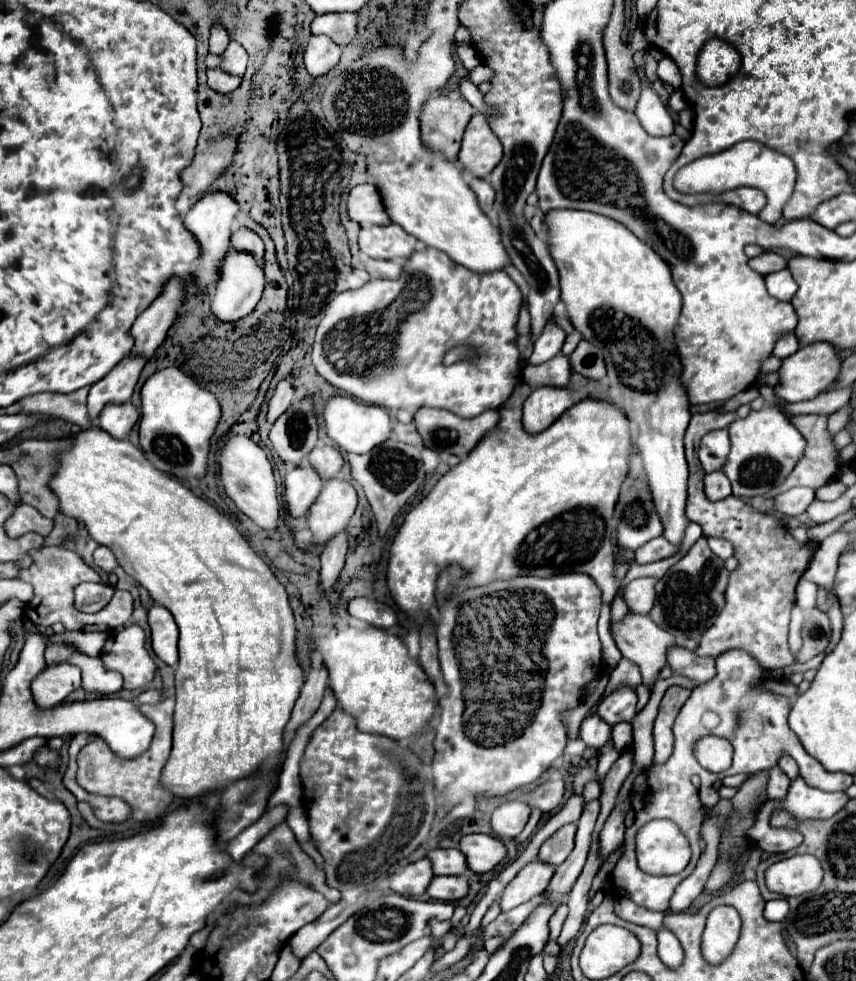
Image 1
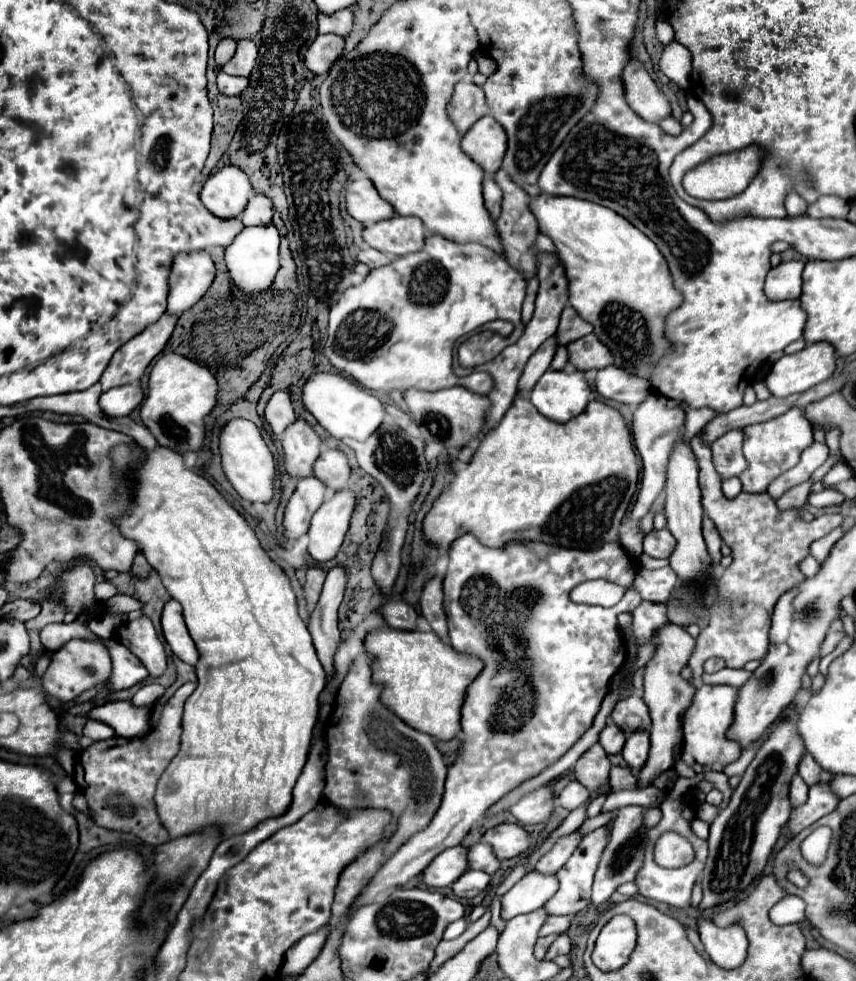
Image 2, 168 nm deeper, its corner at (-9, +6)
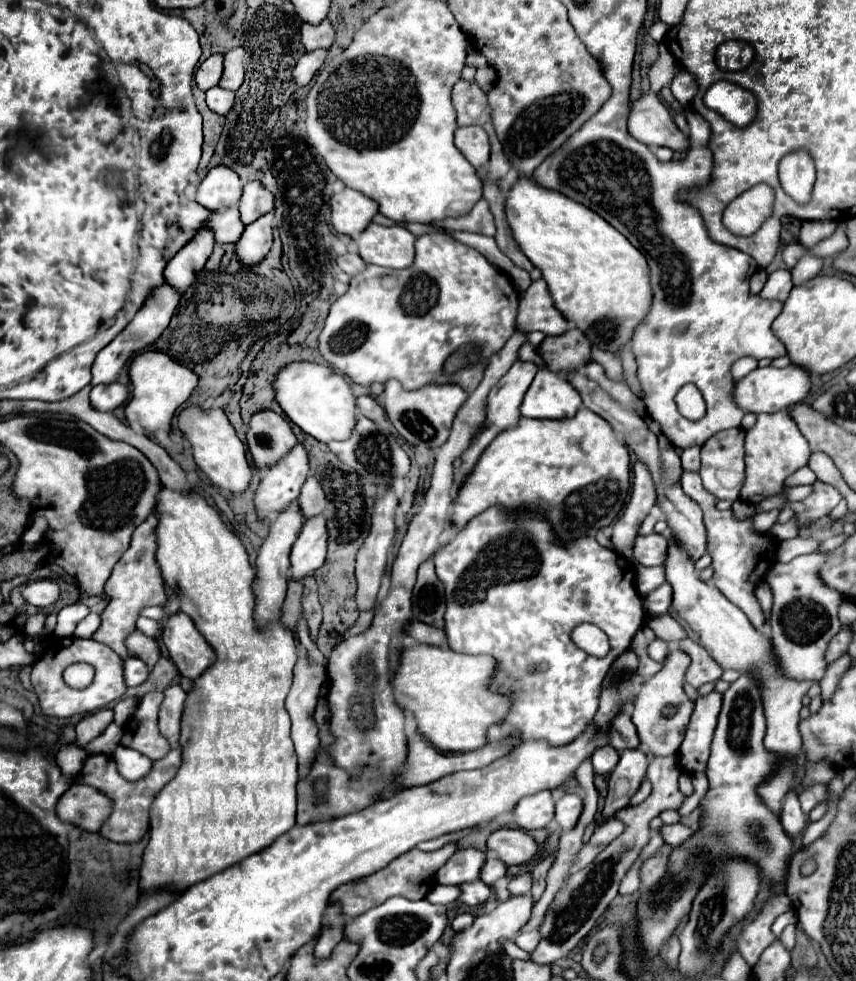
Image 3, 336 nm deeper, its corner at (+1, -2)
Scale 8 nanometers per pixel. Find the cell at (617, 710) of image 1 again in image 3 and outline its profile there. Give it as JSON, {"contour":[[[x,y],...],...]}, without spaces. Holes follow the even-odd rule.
{"contour":[[[621,713],[613,723],[611,723],[611,745],[621,753],[625,749],[637,749],[641,745],[635,725],[631,723],[629,713]]]}

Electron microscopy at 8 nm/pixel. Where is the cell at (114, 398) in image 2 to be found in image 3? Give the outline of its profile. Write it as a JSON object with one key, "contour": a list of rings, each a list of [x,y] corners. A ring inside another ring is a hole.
{"contour":[[[113,381],[109,385],[95,385],[91,389],[91,405],[99,411],[113,411],[127,399],[129,391],[125,385]]]}

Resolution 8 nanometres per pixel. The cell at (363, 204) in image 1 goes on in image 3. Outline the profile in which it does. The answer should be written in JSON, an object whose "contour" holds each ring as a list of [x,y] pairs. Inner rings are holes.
{"contour":[[[345,187],[341,193],[333,195],[333,219],[331,225],[337,233],[357,235],[361,233],[377,213],[377,203],[363,193]]]}

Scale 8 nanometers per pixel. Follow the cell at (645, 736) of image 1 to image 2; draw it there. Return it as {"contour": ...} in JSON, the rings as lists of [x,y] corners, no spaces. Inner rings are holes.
{"contour":[[[721,669],[713,675],[703,673],[703,681],[705,683],[729,683],[733,687],[743,687],[749,681],[751,673],[745,669]]]}

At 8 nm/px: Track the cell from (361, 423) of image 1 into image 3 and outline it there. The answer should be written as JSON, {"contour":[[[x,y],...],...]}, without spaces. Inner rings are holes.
{"contour":[[[293,361],[277,371],[273,389],[283,413],[321,443],[343,441],[347,435],[351,435],[351,427],[355,427],[355,395],[349,387],[349,381],[329,365]]]}

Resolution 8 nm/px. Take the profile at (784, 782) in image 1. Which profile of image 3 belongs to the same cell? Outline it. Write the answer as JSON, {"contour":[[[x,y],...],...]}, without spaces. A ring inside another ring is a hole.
{"contour":[[[789,791],[785,795],[783,811],[781,811],[781,823],[783,823],[783,829],[787,831],[787,835],[791,835],[791,837],[799,837],[807,825],[807,815],[801,811],[799,799],[793,791]]]}

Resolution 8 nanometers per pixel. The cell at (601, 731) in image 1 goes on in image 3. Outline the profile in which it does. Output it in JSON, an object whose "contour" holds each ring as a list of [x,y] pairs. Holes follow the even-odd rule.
{"contour":[[[605,745],[603,749],[595,751],[593,757],[591,757],[593,771],[595,771],[597,775],[609,775],[609,773],[615,769],[617,761],[619,761],[619,753],[617,753],[611,745]]]}

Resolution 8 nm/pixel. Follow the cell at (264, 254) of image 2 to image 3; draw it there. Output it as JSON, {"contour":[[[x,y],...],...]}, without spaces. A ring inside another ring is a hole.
{"contour":[[[267,213],[245,227],[243,237],[237,243],[237,255],[243,265],[255,265],[267,255],[273,243],[271,233],[273,233],[273,213]]]}

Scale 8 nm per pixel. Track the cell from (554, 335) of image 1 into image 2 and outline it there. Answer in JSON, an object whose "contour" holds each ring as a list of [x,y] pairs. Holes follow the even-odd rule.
{"contour":[[[557,335],[549,337],[529,359],[529,363],[521,375],[521,381],[519,381],[519,395],[525,395],[525,397],[529,395],[529,391],[535,387],[535,383],[541,379],[541,375],[549,369],[555,351],[557,351]]]}

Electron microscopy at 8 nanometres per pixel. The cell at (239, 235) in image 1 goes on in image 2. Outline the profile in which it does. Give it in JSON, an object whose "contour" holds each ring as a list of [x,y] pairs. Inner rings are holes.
{"contour":[[[253,195],[241,213],[245,227],[267,227],[273,217],[273,205],[265,195]]]}

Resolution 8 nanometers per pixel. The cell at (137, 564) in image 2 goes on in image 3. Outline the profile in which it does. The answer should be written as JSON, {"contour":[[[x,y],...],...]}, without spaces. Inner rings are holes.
{"contour":[[[155,511],[143,521],[131,539],[129,549],[123,553],[123,557],[117,561],[107,585],[105,585],[105,595],[111,597],[109,605],[105,607],[101,615],[101,627],[93,635],[95,641],[101,641],[109,645],[119,657],[127,659],[127,645],[125,639],[135,631],[135,621],[141,613],[141,609],[151,607],[151,605],[165,605],[167,603],[167,593],[163,587],[163,577],[159,571],[159,565],[155,561],[155,551],[157,551],[157,537],[155,537],[155,527],[157,527],[157,515]]]}

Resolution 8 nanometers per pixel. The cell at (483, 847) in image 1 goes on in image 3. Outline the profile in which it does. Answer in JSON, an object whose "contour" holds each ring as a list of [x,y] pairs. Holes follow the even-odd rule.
{"contour":[[[509,827],[495,831],[489,837],[487,847],[491,855],[495,853],[507,865],[527,863],[537,853],[537,843],[529,833],[525,833],[523,829],[509,829]]]}

